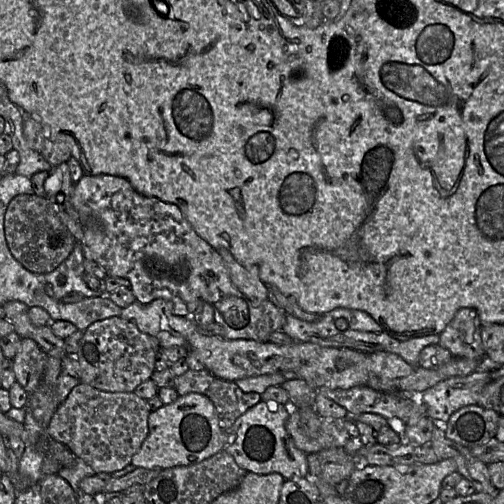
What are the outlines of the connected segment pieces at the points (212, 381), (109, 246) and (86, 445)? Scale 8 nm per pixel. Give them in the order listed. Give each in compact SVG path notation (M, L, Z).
M206 369L188 370L175 378L174 389L179 396L198 393L207 396L214 404L219 426L226 430L238 417L261 401L256 392L243 392L234 382L217 378Z
M108 174L83 175L75 183L71 203L83 230L80 245L84 258L97 262L107 276L128 279L138 302L150 303L163 298L173 303L173 314L186 317L192 316L201 301L208 302L214 309L214 321L223 327L226 339L267 342L273 332L283 329L286 312L270 300L252 303L232 283L219 252L196 233L177 205L144 196L135 190L128 179Z
M79 383L59 405L46 432L96 473L112 474L129 465L140 450L149 433L150 413L147 400L134 392L107 392Z

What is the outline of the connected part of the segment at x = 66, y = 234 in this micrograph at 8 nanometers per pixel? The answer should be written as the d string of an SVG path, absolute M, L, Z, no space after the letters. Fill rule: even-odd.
M20 194L8 204L4 231L8 247L14 258L27 270L44 274L55 270L73 251L76 240L60 219L54 205L35 194Z

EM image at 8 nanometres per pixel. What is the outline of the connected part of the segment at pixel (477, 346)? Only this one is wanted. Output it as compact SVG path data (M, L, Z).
M472 308L459 309L439 337L439 345L449 350L453 357L480 360L485 356L481 322Z

